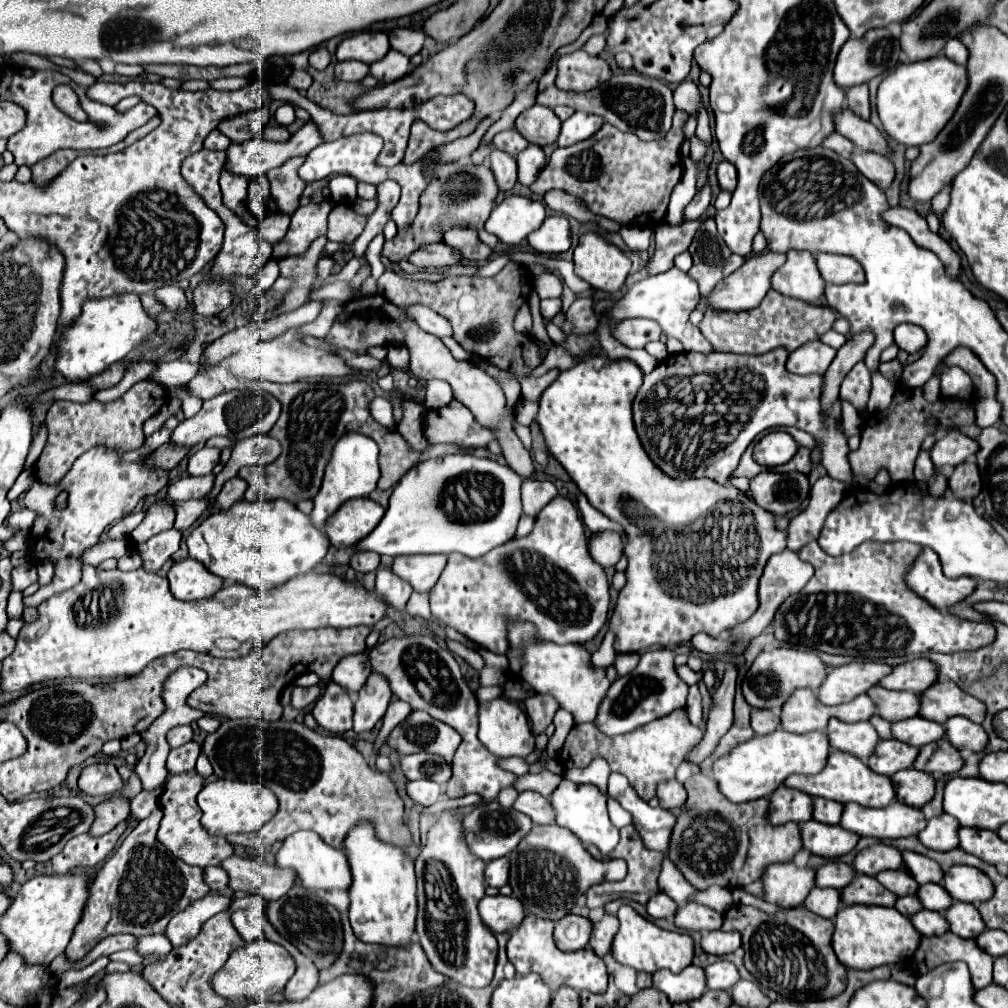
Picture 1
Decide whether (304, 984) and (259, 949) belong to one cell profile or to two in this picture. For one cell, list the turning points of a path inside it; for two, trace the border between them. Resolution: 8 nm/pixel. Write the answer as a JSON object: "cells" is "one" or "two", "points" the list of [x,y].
{"cells":"two","points":[[266,938],[281,944],[290,953],[296,965],[295,974],[286,984],[283,993]]}

